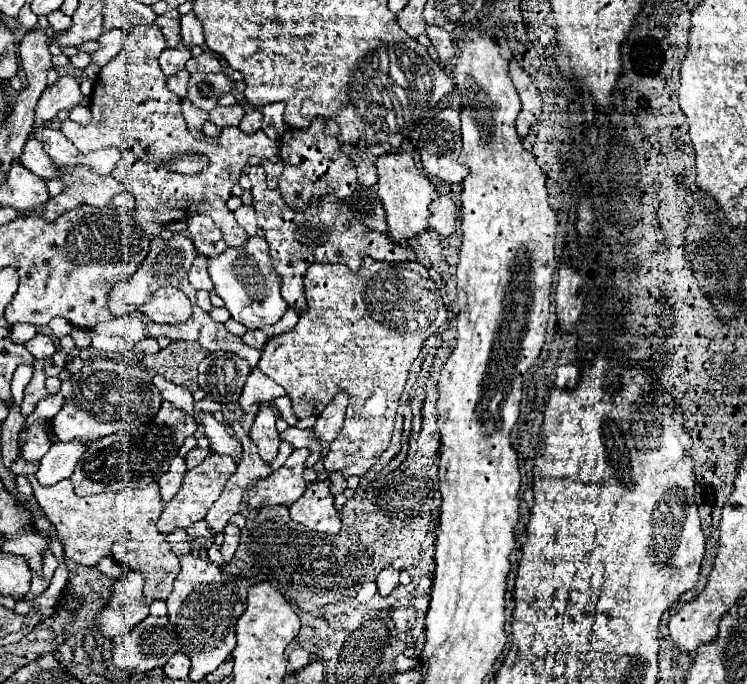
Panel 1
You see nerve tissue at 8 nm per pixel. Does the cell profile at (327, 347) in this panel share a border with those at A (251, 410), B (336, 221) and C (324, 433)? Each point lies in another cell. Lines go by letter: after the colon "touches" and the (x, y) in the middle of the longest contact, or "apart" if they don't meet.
A: touches (272, 379)
B: touches (328, 263)
C: touches (344, 416)

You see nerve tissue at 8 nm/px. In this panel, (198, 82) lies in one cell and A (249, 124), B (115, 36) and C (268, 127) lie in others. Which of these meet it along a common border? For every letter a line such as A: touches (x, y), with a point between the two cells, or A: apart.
A: apart
B: apart
C: apart

